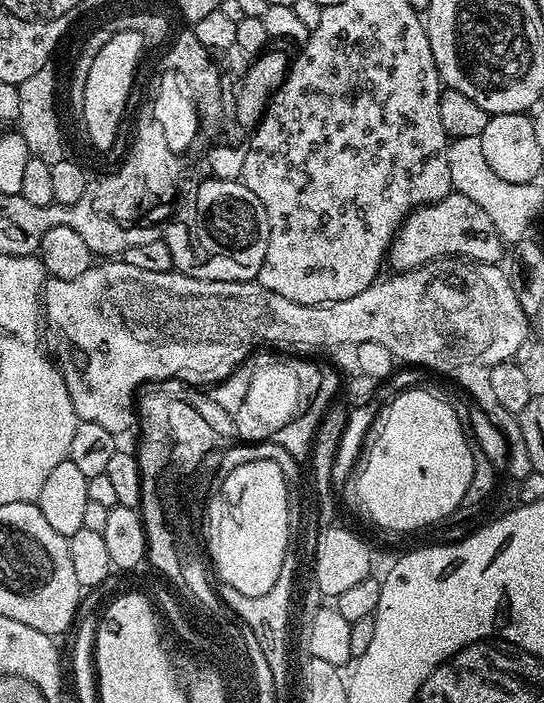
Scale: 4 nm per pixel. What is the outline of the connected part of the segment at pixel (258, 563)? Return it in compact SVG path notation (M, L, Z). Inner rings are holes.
M254 461L238 466L218 485L216 513L206 520L207 559L214 565L220 584L234 586L247 596L266 594L278 582L278 574L286 566L284 555L290 549L286 478L274 462Z

